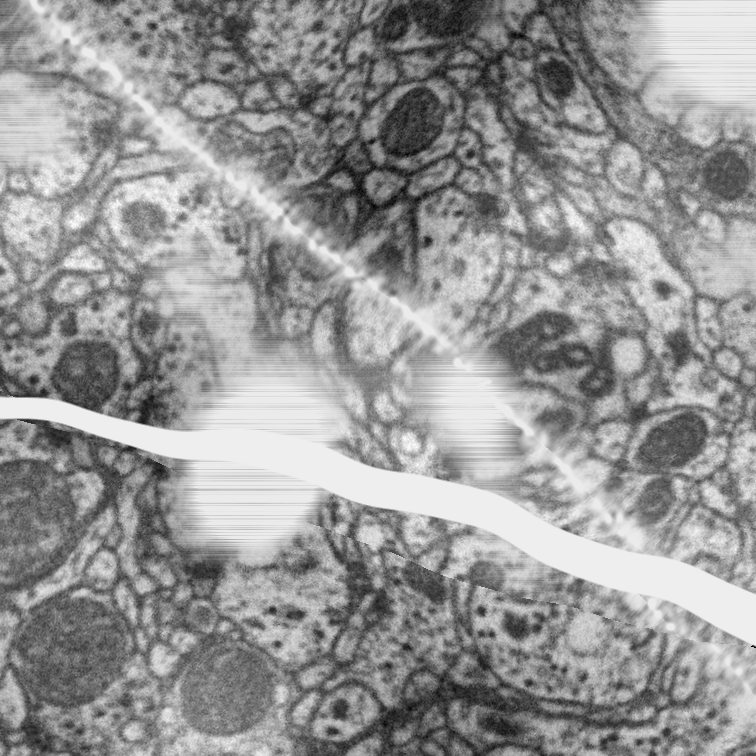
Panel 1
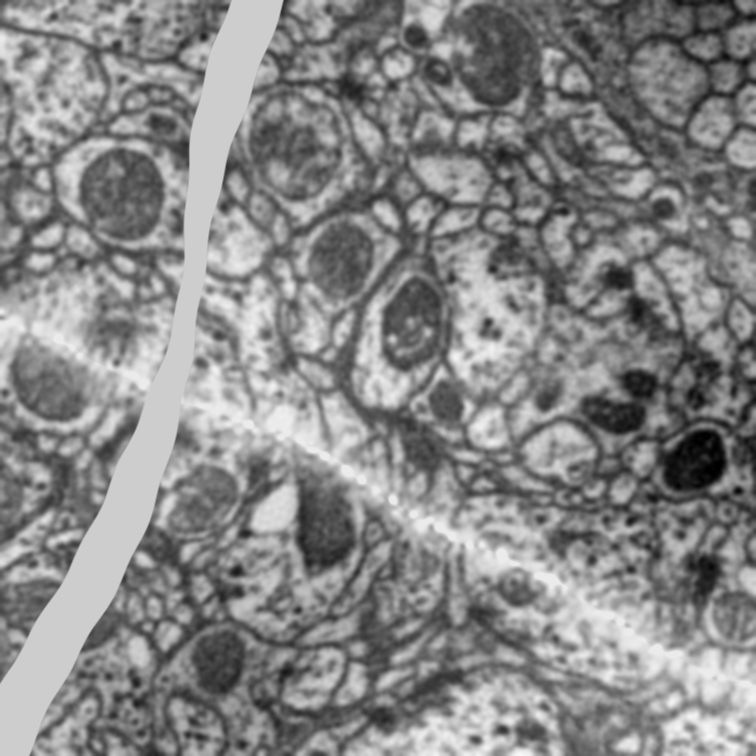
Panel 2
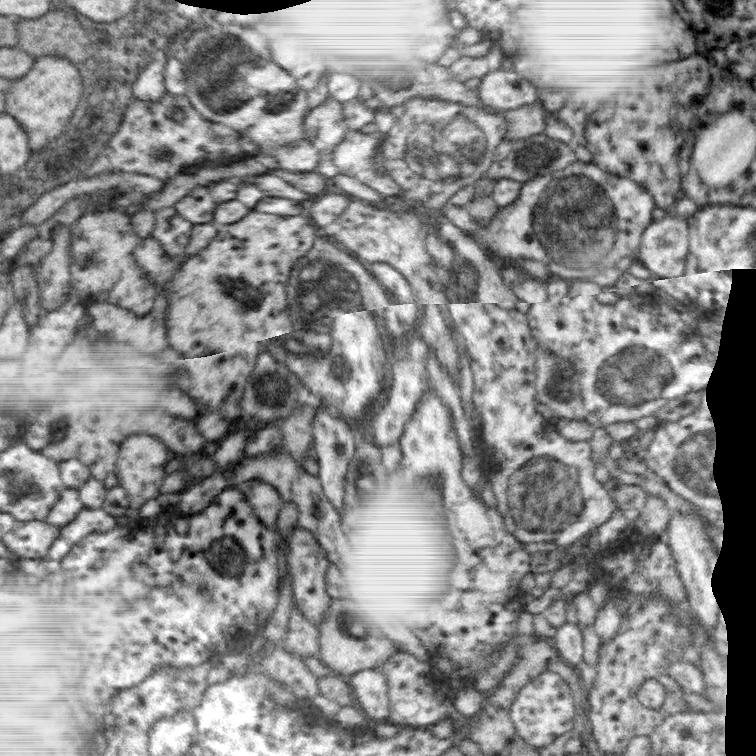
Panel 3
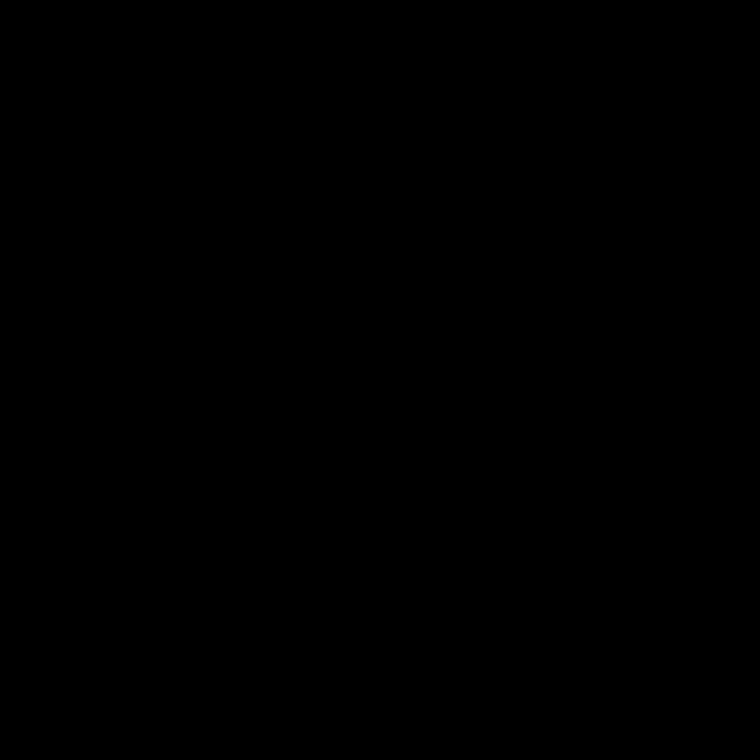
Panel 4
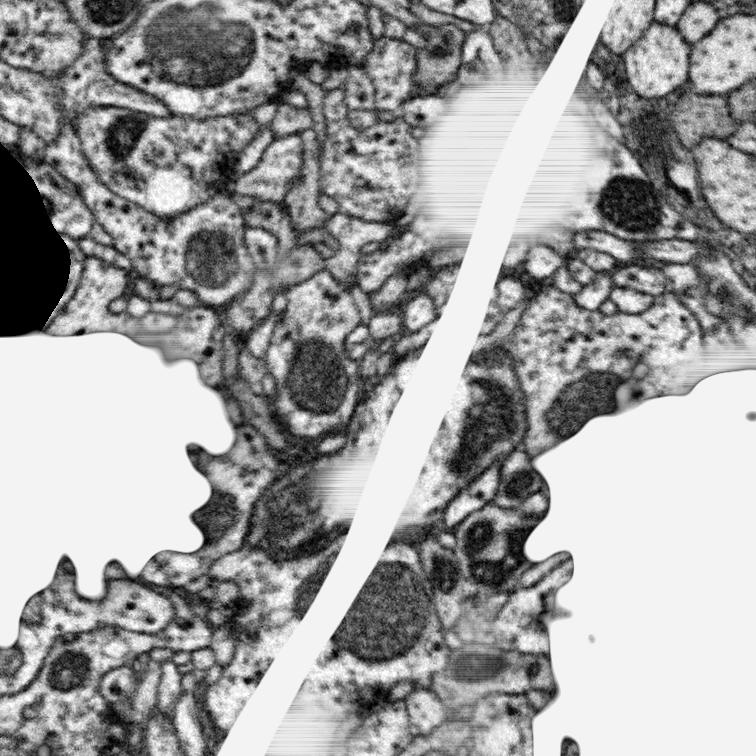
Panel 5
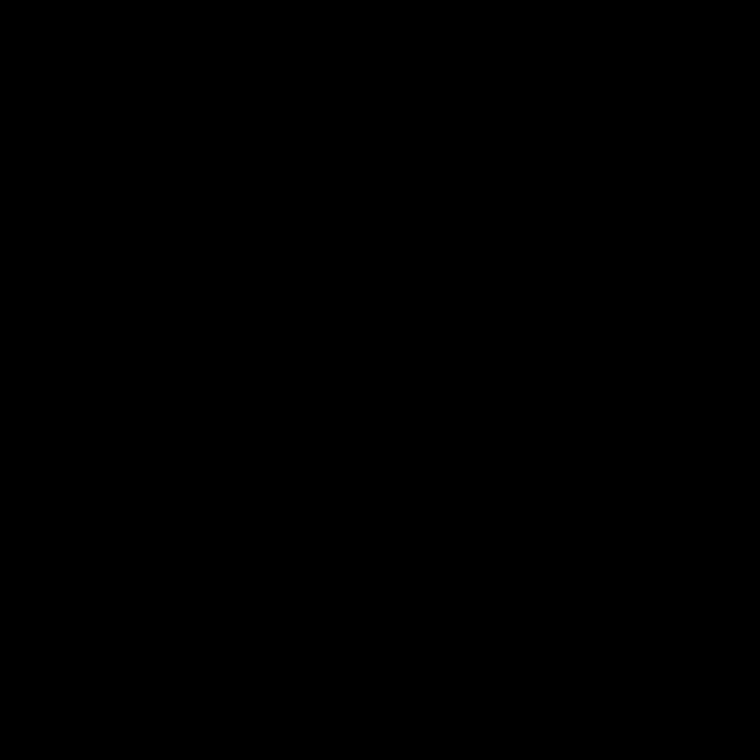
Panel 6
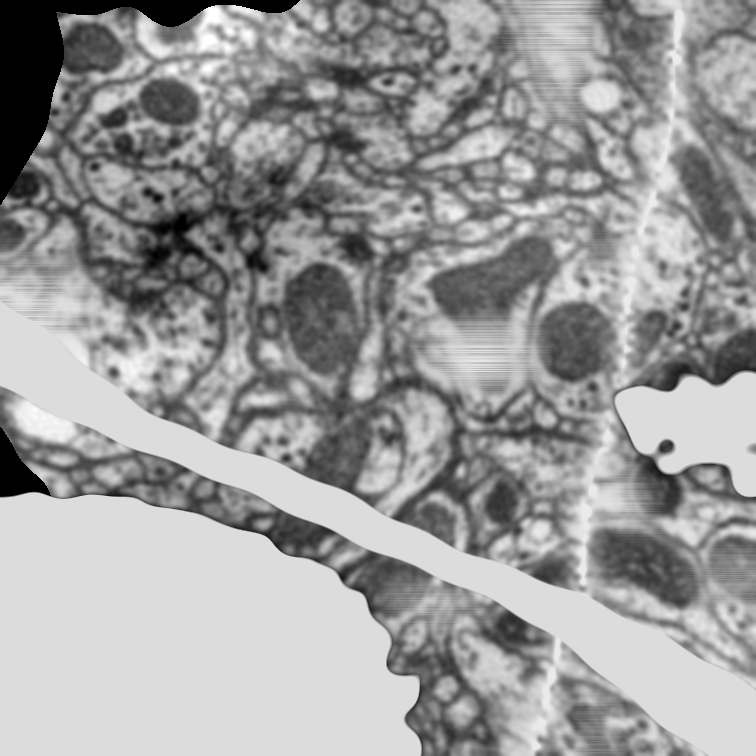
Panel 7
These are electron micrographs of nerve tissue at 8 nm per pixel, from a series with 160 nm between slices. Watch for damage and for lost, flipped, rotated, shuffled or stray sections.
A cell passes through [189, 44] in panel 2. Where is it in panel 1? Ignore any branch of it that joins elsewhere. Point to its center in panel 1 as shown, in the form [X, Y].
[209, 100]

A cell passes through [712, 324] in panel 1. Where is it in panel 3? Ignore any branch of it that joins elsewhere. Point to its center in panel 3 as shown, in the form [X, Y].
[9, 343]

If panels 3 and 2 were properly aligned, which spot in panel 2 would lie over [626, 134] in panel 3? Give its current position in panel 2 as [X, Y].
[73, 94]

